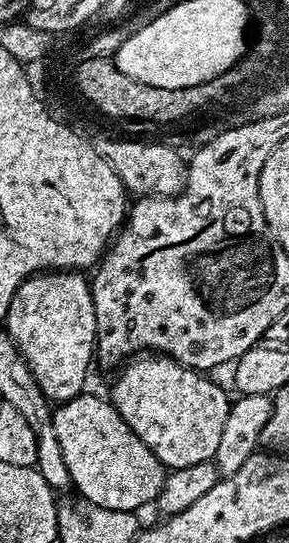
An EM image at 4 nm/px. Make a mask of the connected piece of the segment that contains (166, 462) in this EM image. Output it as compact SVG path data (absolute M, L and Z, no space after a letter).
M157 352L135 357L127 361L117 371L118 379L108 393L109 401L124 416L128 428L148 444L162 465L175 470L188 468L188 464L200 464L213 459L216 447L220 445L220 435L224 433L224 420L228 420L231 399L205 373L191 370L189 366L181 366L175 358L167 358Z

